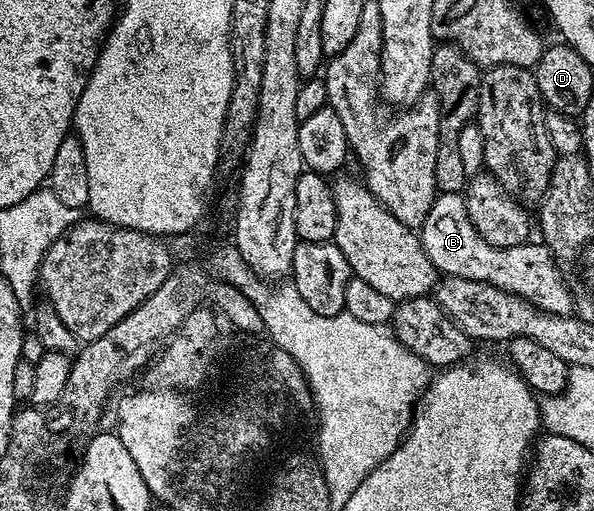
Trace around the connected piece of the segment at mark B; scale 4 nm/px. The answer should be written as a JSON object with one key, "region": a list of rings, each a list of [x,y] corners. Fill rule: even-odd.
{"region":[[[444,192],[434,197],[432,210],[424,218],[420,229],[422,249],[439,273],[460,278],[488,282],[505,292],[527,300],[542,312],[567,315],[574,307],[574,299],[564,282],[562,272],[549,248],[541,242],[527,242],[511,248],[488,246],[478,236],[476,226],[468,218],[465,199],[456,192]]]}

